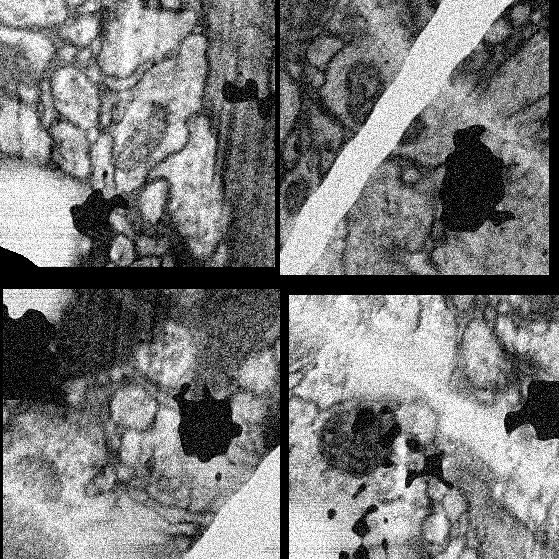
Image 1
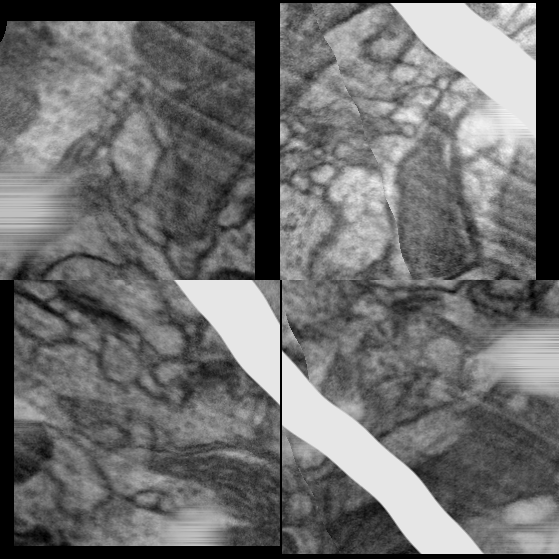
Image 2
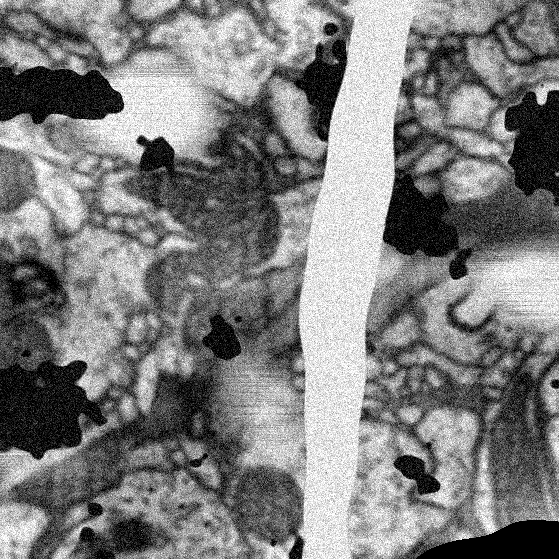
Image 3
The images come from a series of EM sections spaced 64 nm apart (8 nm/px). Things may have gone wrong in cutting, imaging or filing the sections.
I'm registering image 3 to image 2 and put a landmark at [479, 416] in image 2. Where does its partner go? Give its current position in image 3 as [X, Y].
[504, 170]

